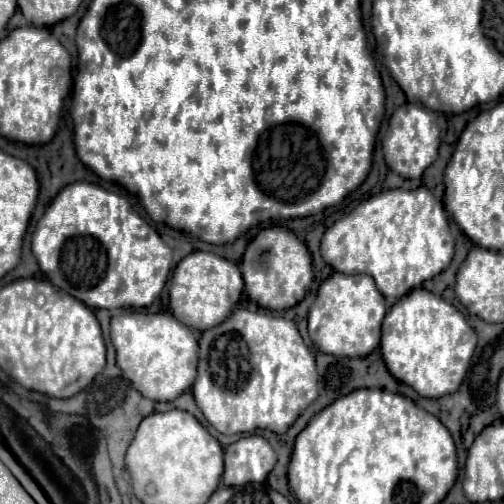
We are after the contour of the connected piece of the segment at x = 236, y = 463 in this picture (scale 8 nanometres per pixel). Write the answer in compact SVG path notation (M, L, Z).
M260 435L242 437L224 453L224 485L244 485L258 483L268 477L276 465L276 453L270 443Z

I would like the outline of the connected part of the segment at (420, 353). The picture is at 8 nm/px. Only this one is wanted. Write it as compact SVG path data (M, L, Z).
M414 289L386 313L380 349L394 379L410 385L420 397L438 399L458 391L476 343L476 331L452 303L426 289Z

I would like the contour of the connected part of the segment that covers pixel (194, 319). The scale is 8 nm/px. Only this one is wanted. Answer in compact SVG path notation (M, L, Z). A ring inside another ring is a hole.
M196 251L184 257L174 269L172 285L170 285L170 309L172 315L184 325L198 331L206 331L208 327L220 325L232 313L234 305L242 295L242 289L244 289L244 281L240 269L234 263L214 253Z

